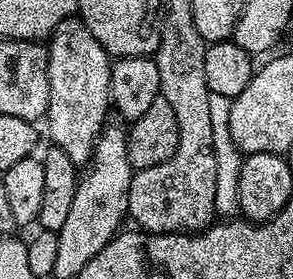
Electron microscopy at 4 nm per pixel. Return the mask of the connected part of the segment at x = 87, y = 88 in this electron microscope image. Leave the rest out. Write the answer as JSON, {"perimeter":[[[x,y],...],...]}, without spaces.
{"perimeter":[[[72,16],[60,24],[56,28],[55,33],[51,35],[49,41],[46,43],[47,48],[47,71],[49,72],[49,104],[47,105],[47,113],[45,120],[49,130],[49,139],[55,146],[60,147],[77,168],[83,168],[90,163],[92,154],[95,153],[95,142],[99,138],[99,133],[103,131],[103,127],[108,125],[109,118],[107,118],[107,110],[109,114],[109,107],[111,106],[111,57],[101,48],[101,44],[97,43],[96,38],[82,22],[82,19]]]}

